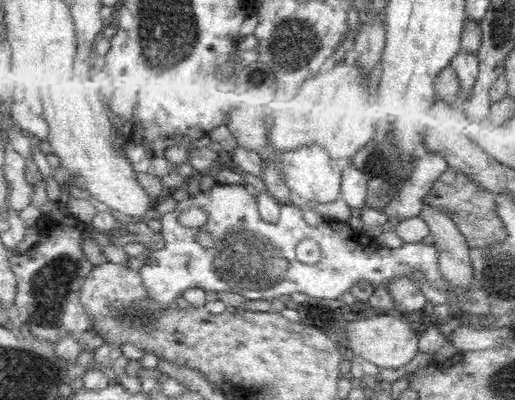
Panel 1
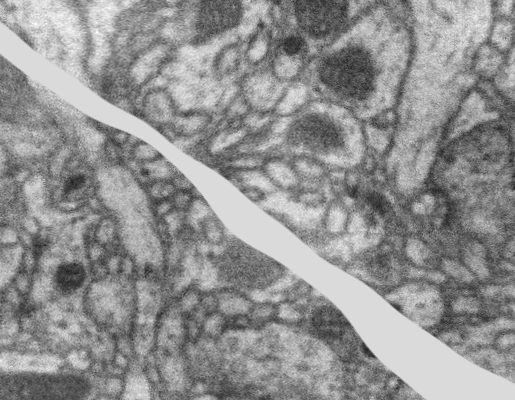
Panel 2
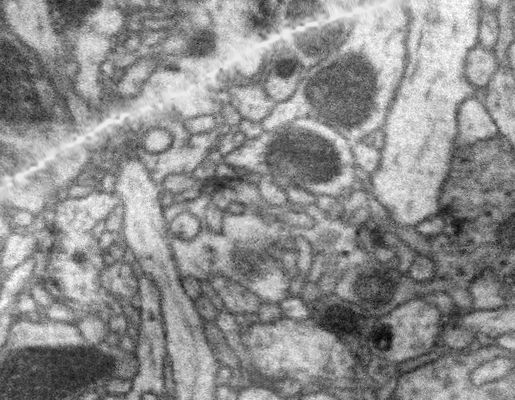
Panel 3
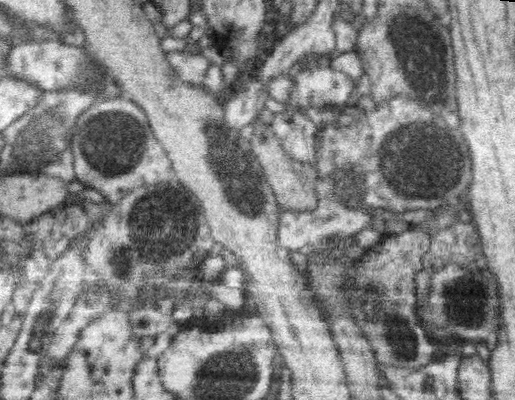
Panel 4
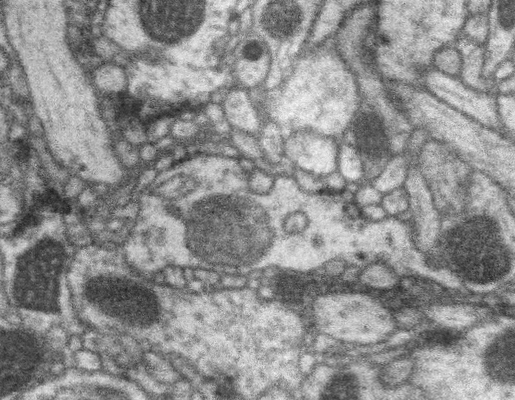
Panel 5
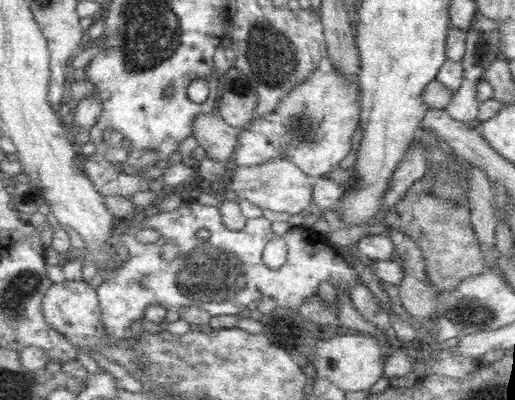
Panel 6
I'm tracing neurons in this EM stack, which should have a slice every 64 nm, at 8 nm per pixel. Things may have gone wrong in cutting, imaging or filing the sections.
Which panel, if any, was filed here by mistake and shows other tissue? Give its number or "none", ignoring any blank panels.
4

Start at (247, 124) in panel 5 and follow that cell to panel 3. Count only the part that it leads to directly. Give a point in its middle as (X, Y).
(253, 102)

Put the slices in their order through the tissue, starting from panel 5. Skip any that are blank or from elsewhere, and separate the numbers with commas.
5, 1, 6, 2, 3

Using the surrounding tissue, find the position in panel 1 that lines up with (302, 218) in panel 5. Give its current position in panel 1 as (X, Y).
(312, 248)

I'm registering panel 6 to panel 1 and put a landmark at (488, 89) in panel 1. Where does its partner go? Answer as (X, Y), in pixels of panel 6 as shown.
(473, 96)

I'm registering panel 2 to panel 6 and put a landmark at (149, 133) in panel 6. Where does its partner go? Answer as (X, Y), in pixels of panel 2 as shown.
(197, 104)

